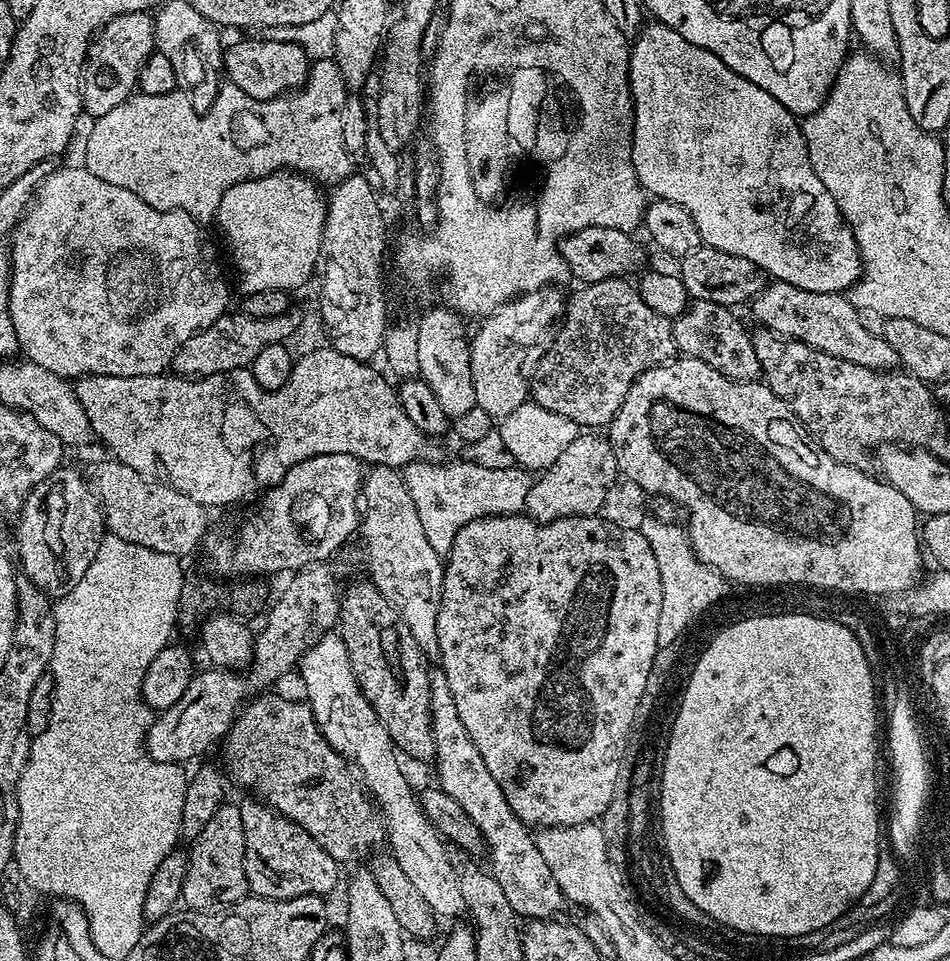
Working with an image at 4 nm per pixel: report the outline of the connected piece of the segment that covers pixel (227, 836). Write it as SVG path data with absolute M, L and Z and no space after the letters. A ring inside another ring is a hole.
M225 802L187 849L188 869L184 879L183 903L192 910L208 910L213 906L227 906L249 895L246 878L246 830L242 830L240 804Z

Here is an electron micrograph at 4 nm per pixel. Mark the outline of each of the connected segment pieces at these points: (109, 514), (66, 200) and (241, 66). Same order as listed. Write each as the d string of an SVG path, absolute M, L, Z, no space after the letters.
M107 459L93 466L90 484L102 505L104 522L111 535L177 558L184 558L187 552L201 547L204 534L210 527L204 513L207 512L205 505L126 466L121 460Z
M83 166L60 168L49 171L44 181L36 187L26 211L19 217L12 236L12 260L10 259L10 279L8 282L8 313L14 322L14 334L19 351L25 352L27 363L42 366L50 374L65 378L82 376L159 376L171 365L179 350L196 332L210 328L219 316L229 311L228 284L220 269L220 256L208 236L200 232L201 221L175 208L162 211L150 206L130 190L122 186L110 186L102 182L98 174L90 174Z
M240 40L223 49L222 64L229 81L237 84L255 100L274 99L287 90L299 87L306 79L310 67L309 53L300 44L290 40Z

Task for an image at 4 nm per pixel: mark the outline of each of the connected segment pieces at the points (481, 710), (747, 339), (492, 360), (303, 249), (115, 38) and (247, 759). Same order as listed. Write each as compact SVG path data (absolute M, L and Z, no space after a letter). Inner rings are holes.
M527 514L479 516L458 530L444 560L442 598L438 606L438 659L444 667L444 680L452 695L450 703L470 742L474 742L478 754L482 754L486 770L490 770L490 774L494 774L494 782L502 786L502 794L506 794L506 802L510 802L514 814L518 814L523 824L536 830L590 824L601 819L604 806L610 804L614 785L619 782L623 755L626 754L625 737L632 722L632 712L635 712L636 700L640 697L641 688L644 688L644 677L656 644L662 590L658 558L654 558L654 550L643 531L619 528L602 517L600 514L563 516L541 522Z
M692 300L686 311L677 320L671 321L676 351L698 358L698 362L706 362L706 366L731 380L759 381L762 371L752 345L753 333L744 329L743 322L734 313L731 307L718 302Z
M553 292L542 294L541 297L529 297L527 295L520 296L516 299L508 301L498 311L490 316L483 317L479 321L480 329L476 332L476 337L471 337L468 349L470 350L470 378L476 380L474 383L474 398L480 396L476 407L485 410L486 414L496 412L492 418L493 421L499 422L507 418L510 414L514 414L514 410L518 410L518 406L522 406L529 399L529 377L512 376L512 368L504 368L504 348L516 349L516 344L512 344L514 338L510 338L512 334L524 334L526 328L526 318L534 318L538 322L538 318L546 318L544 314L550 314L552 310L556 310L556 295Z
M295 170L272 172L253 180L243 180L226 194L214 217L214 224L220 227L228 248L232 251L232 264L240 271L241 293L262 290L282 290L288 292L299 284L313 279L318 258L318 246L322 240L322 226L326 222L328 202L325 193L320 193L321 185L315 179Z
M147 11L123 12L104 23L88 45L88 59L80 76L80 99L85 113L95 118L110 114L114 106L126 102L137 91L140 67L146 62L150 50L155 49L153 17Z
M284 696L254 700L237 715L223 737L227 779L287 820L300 824L337 862L354 859L379 828L381 831L382 824L352 765L326 742L307 702L299 704Z

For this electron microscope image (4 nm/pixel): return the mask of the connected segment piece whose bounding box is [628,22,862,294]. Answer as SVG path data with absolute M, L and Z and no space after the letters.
M651 22L636 36L636 41L628 48L628 85L632 95L632 161L638 182L649 197L666 202L674 202L694 218L694 226L698 226L701 241L714 250L725 251L754 262L773 281L798 286L811 292L847 293L862 275L860 250L852 237L852 230L844 223L844 215L838 210L830 190L822 186L822 178L810 166L808 147L804 141L802 124L792 115L778 98L766 94L754 82L742 78L722 58L710 54L710 50L702 50L702 46L694 46L694 42L686 42L678 30L670 30L670 26L659 22Z

